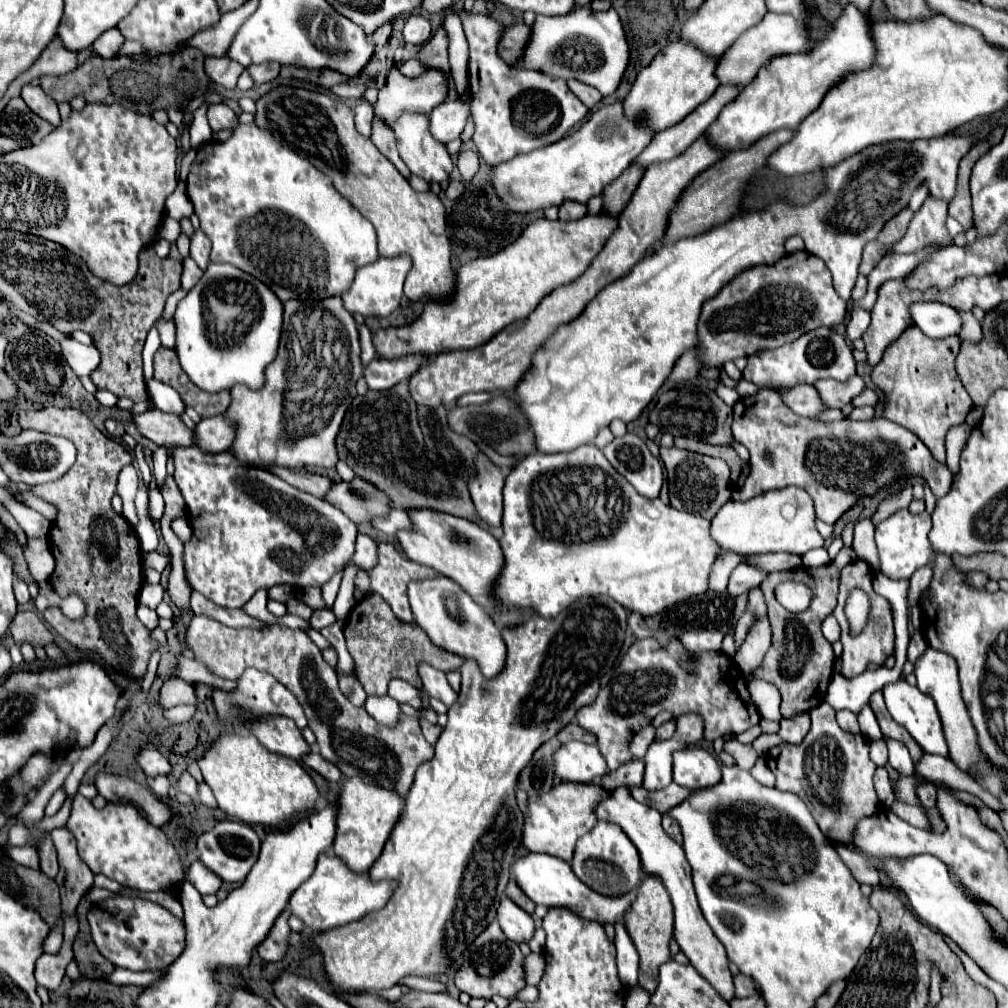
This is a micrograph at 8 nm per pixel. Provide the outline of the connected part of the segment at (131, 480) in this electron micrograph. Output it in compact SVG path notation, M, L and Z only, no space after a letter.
M133 464L125 466L119 472L119 482L117 482L117 494L123 500L123 516L129 520L131 526L136 527L139 518L135 508L135 494L139 488L139 476L137 476L137 468Z

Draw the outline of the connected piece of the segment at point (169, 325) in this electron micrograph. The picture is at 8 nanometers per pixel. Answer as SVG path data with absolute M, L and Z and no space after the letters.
M173 320L159 322L159 334L161 334L163 348L173 348L175 346L175 324L173 324Z

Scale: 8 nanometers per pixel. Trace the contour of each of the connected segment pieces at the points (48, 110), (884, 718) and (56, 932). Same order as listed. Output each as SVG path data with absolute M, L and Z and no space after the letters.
M27 84L21 92L21 98L25 100L25 104L35 112L39 114L39 118L47 120L51 126L57 126L61 122L59 118L59 110L57 110L57 102L47 96L41 86L35 86L35 84Z
M881 692L873 694L873 698L871 698L869 704L871 704L871 708L873 708L873 712L875 712L877 720L879 720L881 732L883 732L885 736L893 738L893 740L903 742L903 744L909 748L913 762L917 764L917 762L921 760L921 756L923 756L923 750L921 750L921 746L917 746L917 742L913 742L913 736L911 736L911 734L909 734L901 724L893 722L893 718L891 718L891 714L889 714L885 702L883 702L883 694L881 694Z
M59 920L57 922L57 926L51 930L51 934L45 938L45 942L43 942L43 952L53 952L53 954L57 954L59 952L59 948L61 948L63 943L63 920Z

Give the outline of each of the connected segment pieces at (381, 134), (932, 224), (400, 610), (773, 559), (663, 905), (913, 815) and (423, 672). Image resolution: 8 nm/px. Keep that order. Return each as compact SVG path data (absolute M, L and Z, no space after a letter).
M373 122L373 136L371 136L371 140L375 142L375 146L379 148L379 152L385 156L385 158L389 158L391 160L391 164L401 172L401 176L405 176L407 180L409 180L409 176L411 176L411 172L409 172L409 168L405 166L405 162L399 158L399 154L397 154L397 148L395 148L395 134L387 128L387 126L383 126L381 122Z
M929 196L921 206L921 210L913 216L905 238L897 242L893 250L901 254L915 254L927 246L939 248L951 246L953 238L945 228L945 220L947 220L947 204L943 200L939 202L937 198Z
M381 542L377 552L379 552L379 564L369 572L371 588L373 592L381 594L387 600L397 618L411 622L413 614L407 600L407 584L411 580L433 578L437 576L437 572L421 564L419 568L413 568L413 560L401 556L389 542Z
M755 554L747 560L751 566L759 566L767 572L773 570L797 570L801 568L801 556L797 554Z
M645 876L637 888L637 898L631 910L625 912L625 928L637 948L639 954L639 986L653 994L659 982L659 964L671 958L669 954L669 940L673 936L673 908L665 886L655 876Z
M899 800L893 802L893 806L889 806L891 812L895 812L901 820L909 822L911 826L919 828L919 830L925 830L925 832L931 832L931 822L929 822L929 816L925 810L921 810L919 806L911 806L911 804L903 804Z
M419 664L419 676L423 682L423 688L427 690L427 694L431 698L441 700L445 706L453 706L457 702L457 692L453 692L453 688L449 686L447 678L443 672L431 668L429 664Z

